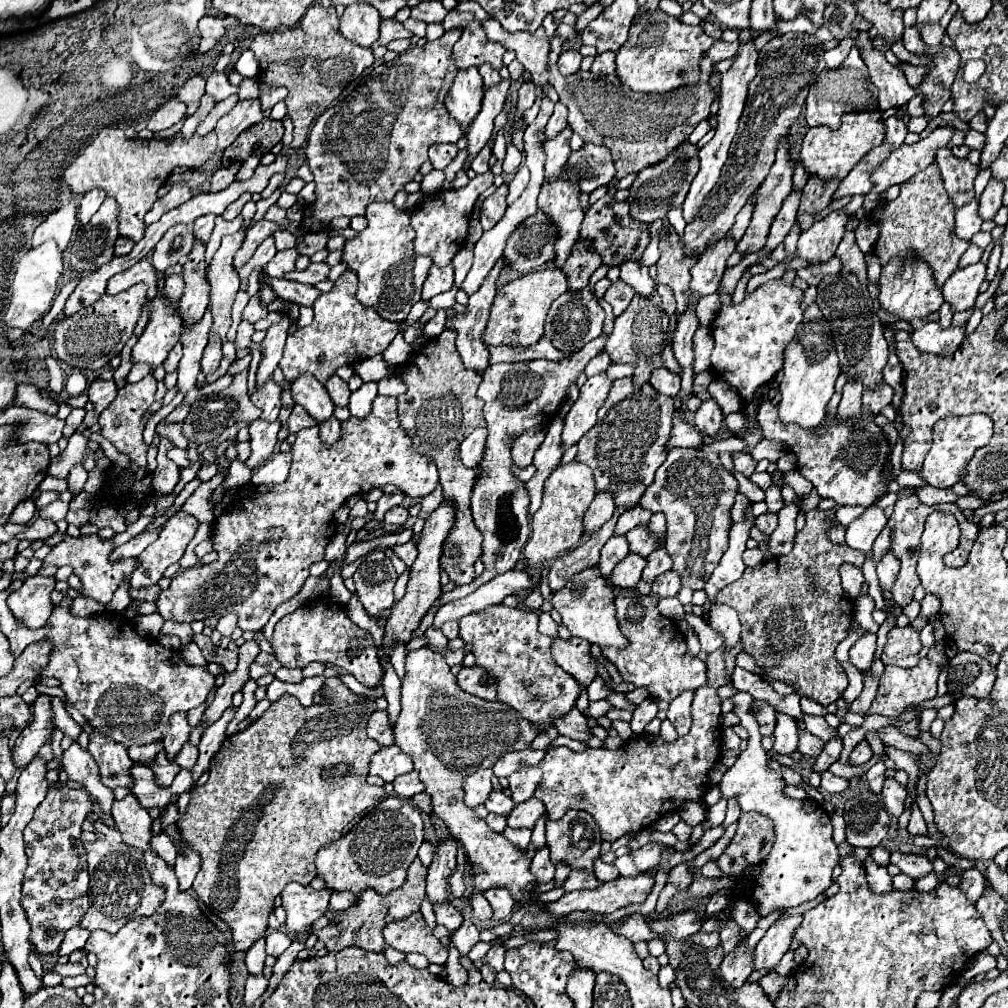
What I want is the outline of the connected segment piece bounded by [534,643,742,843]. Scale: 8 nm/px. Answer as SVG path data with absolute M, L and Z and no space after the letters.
M738 643L724 653L718 649L708 655L708 679L702 687L694 689L692 701L692 727L690 733L678 737L674 743L664 743L660 737L640 735L628 739L620 749L610 751L606 747L588 747L576 753L568 747L548 749L540 761L544 771L542 781L534 793L546 809L548 819L560 819L568 809L584 809L592 813L600 825L604 841L616 841L618 837L634 831L642 831L660 819L664 813L678 809L684 801L704 803L704 791L708 787L708 771L720 757L720 697L716 689L728 681L734 669L734 657L742 651Z

